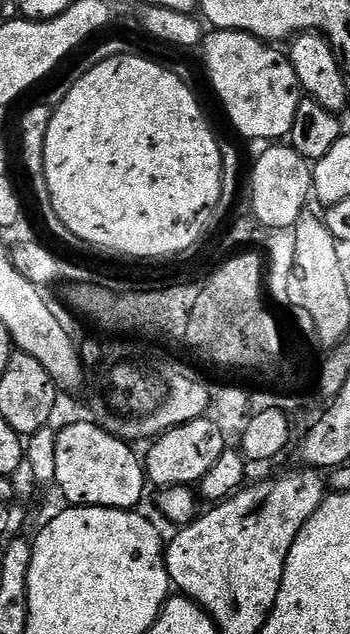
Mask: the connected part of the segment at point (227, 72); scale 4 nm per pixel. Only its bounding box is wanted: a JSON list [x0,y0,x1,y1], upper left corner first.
[202,30,301,142]

